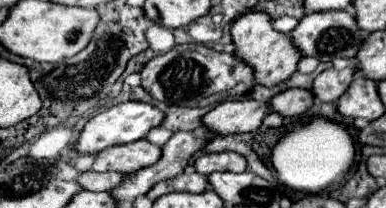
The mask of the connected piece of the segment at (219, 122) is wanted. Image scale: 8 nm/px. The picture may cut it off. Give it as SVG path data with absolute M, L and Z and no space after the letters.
M227 100L203 116L203 124L213 134L243 134L259 130L273 110L259 100Z

